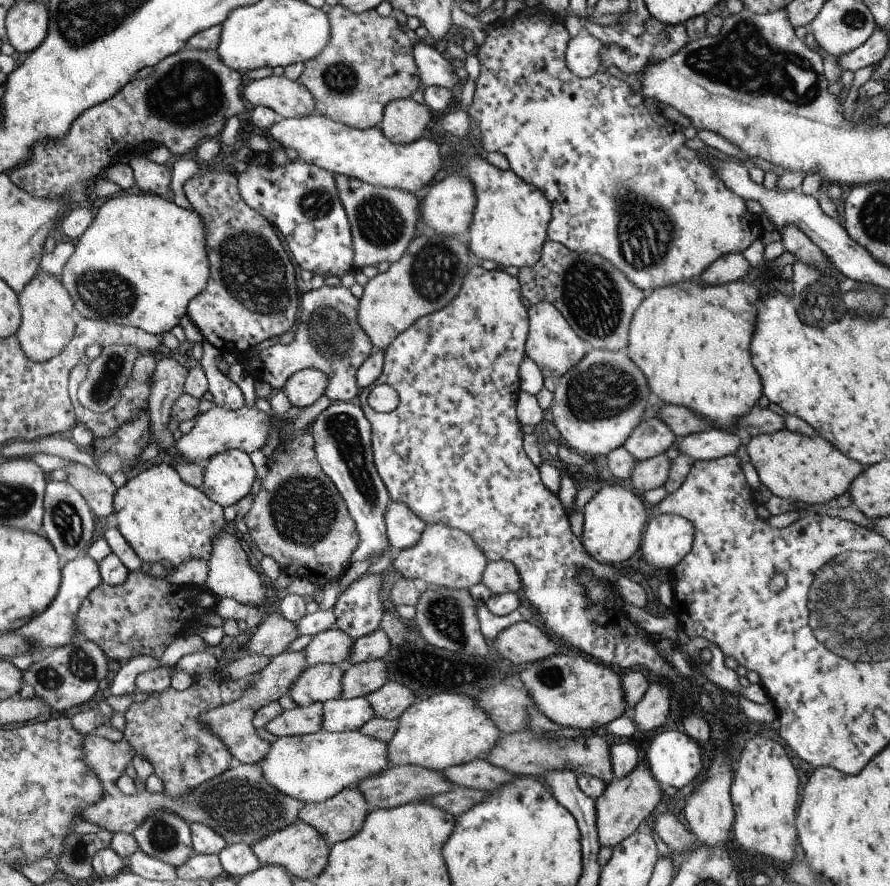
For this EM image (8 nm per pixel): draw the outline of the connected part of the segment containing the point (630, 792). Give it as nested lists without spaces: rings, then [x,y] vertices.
[[[645,760],[630,772],[629,776],[610,783],[604,793],[595,800],[597,838],[600,846],[613,849],[622,840],[642,829],[644,821],[661,802],[663,789],[653,778]]]

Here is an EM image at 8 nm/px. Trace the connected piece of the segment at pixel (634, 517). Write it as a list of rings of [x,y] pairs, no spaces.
[[[604,484],[582,511],[584,532],[581,544],[597,563],[618,564],[630,559],[640,549],[645,526],[650,520],[649,506],[642,495],[622,486]]]

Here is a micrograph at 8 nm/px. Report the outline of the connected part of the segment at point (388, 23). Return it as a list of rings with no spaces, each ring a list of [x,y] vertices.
[[[338,3],[331,8],[328,16],[332,24],[332,38],[321,54],[303,63],[304,74],[297,82],[313,97],[316,114],[356,129],[378,127],[382,123],[385,107],[390,102],[408,99],[421,84],[413,56],[412,40],[396,19],[392,16],[382,18],[374,9],[354,13]]]

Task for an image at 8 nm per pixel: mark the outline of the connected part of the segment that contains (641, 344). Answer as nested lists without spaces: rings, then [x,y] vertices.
[[[688,280],[682,282],[682,284],[674,284],[674,286],[666,286],[666,288],[658,288],[654,290],[648,298],[644,298],[644,301],[638,306],[636,312],[634,312],[631,324],[629,325],[628,332],[628,356],[630,360],[642,370],[642,375],[646,376],[648,384],[650,384],[650,390],[660,396],[662,402],[678,402],[680,406],[686,406],[688,410],[694,410],[694,414],[698,414],[700,418],[712,422],[716,429],[724,430],[724,432],[735,432],[736,420],[740,416],[748,414],[752,409],[756,407],[756,403],[763,396],[762,380],[758,378],[758,374],[754,372],[754,366],[750,364],[750,352],[748,352],[748,346],[750,346],[750,338],[752,338],[752,328],[756,326],[756,318],[758,316],[758,306],[754,308],[754,302],[760,302],[760,292],[757,288],[742,281],[734,281],[728,284],[721,284],[720,286],[704,286],[700,284],[701,280]]]

